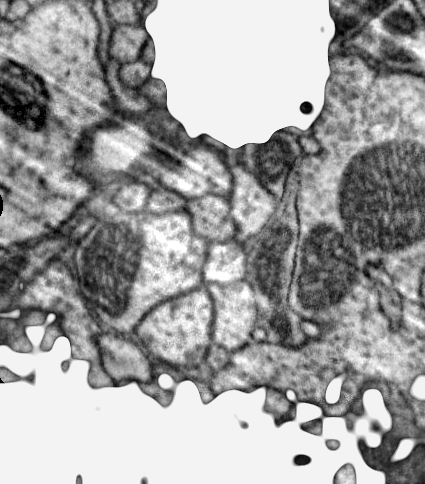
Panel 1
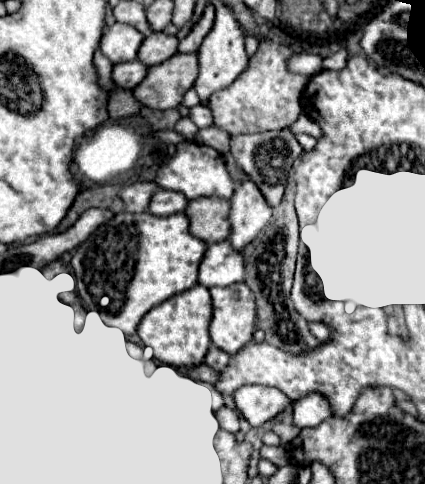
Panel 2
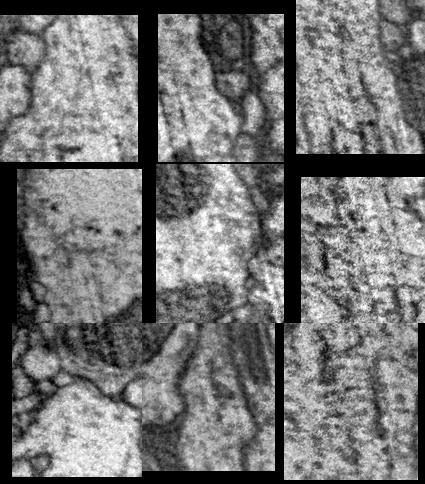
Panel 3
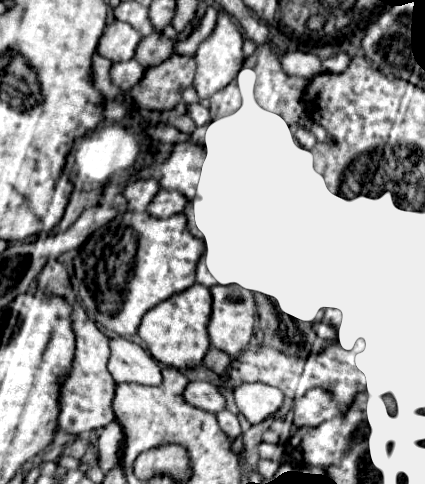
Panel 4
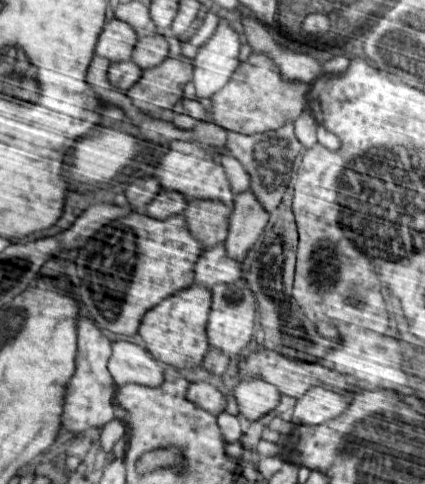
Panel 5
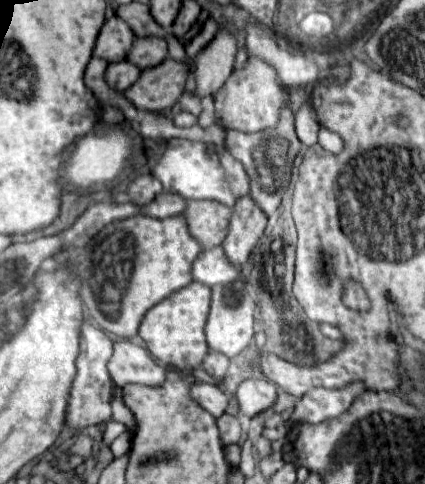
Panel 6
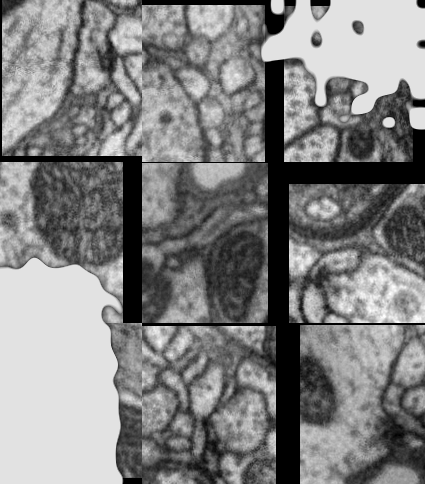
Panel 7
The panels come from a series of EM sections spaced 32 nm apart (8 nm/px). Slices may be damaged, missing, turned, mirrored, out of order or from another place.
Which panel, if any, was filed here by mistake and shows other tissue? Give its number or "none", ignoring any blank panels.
3

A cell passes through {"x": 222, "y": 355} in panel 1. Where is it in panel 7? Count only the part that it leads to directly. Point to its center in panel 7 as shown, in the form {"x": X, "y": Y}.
{"x": 197, "y": 50}

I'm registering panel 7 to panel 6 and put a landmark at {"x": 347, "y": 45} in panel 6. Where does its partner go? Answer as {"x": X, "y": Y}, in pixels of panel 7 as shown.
{"x": 352, "y": 229}

